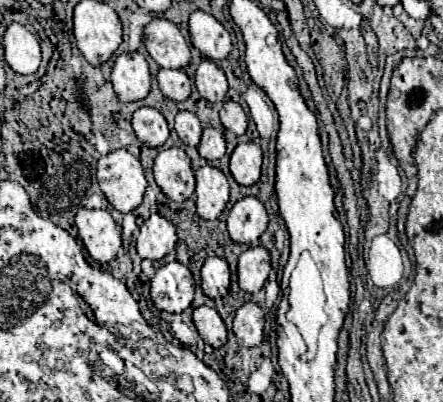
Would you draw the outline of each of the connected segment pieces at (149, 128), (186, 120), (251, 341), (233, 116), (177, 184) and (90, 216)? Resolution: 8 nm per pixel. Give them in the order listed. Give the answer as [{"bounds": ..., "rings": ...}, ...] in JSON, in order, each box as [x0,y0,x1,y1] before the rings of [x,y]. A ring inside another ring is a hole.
[{"bounds":[132,107,170,147],"rings":[[[140,107],[138,111],[134,111],[132,127],[134,127],[136,137],[146,147],[160,147],[170,135],[164,115],[152,107]]]},{"bounds":[174,111,202,147],"rings":[[[178,111],[174,129],[176,129],[176,133],[178,133],[178,137],[182,139],[184,145],[196,147],[200,143],[202,125],[200,125],[200,119],[194,113],[190,113],[190,111]]]},{"bounds":[232,303,264,347],"rings":[[[246,303],[236,311],[232,331],[244,347],[258,347],[264,339],[264,311],[256,303]]]},{"bounds":[220,101,248,135],"rings":[[[224,101],[224,107],[220,109],[220,121],[222,121],[224,129],[234,133],[234,135],[244,135],[246,133],[248,117],[246,117],[244,109],[240,107],[240,103]]]},{"bounds":[154,147,194,201],"rings":[[[180,147],[162,149],[154,159],[154,179],[162,193],[172,201],[186,201],[194,195],[194,171],[190,159]]]},{"bounds":[76,209,122,263],"rings":[[[80,209],[76,213],[76,227],[90,257],[98,263],[108,263],[122,247],[120,229],[104,209]]]}]

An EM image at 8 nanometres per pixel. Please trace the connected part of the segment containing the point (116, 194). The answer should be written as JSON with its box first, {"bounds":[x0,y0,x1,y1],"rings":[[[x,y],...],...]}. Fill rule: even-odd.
{"bounds":[96,149,146,211],"rings":[[[126,149],[110,151],[98,159],[96,179],[108,203],[120,211],[134,211],[144,197],[146,179],[140,161]]]}

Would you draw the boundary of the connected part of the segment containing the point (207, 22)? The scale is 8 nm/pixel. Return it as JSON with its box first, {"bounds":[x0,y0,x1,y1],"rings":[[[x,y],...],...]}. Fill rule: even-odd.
{"bounds":[188,11,232,61],"rings":[[[194,11],[190,15],[188,27],[190,27],[192,45],[204,57],[212,61],[220,61],[228,57],[232,49],[232,41],[230,41],[230,33],[220,25],[220,21],[216,21],[212,15],[204,11]]]}

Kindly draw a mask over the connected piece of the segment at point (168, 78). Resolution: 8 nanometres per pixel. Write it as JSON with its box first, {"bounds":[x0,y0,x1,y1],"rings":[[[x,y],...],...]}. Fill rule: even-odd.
{"bounds":[158,69,190,101],"rings":[[[160,69],[158,85],[172,101],[186,101],[190,97],[190,79],[182,69]]]}

